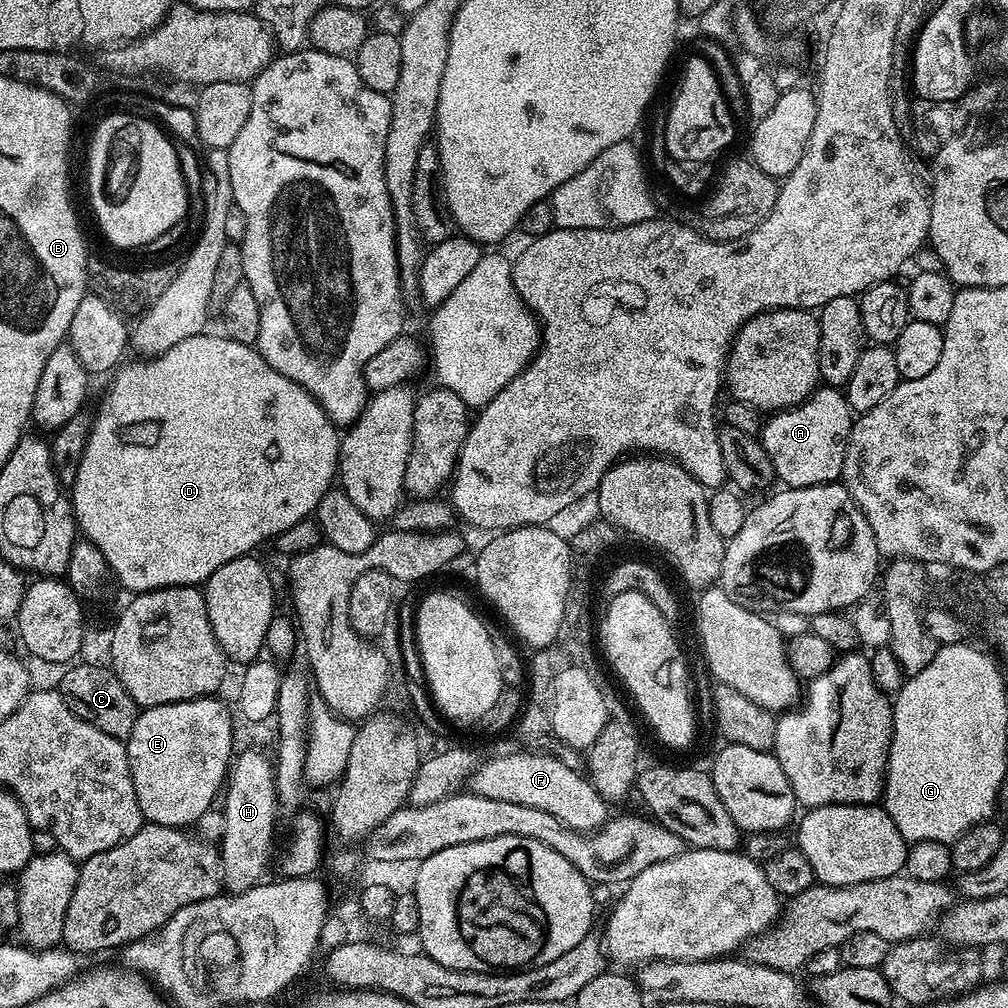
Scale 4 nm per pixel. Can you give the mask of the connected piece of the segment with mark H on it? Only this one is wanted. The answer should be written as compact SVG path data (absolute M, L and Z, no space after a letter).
M244 752L235 757L230 765L230 773L226 778L226 791L222 796L222 804L224 800L224 837L218 840L218 851L220 853L220 865L222 866L222 872L224 874L224 888L229 893L235 894L237 892L245 892L255 886L255 884L261 883L265 879L264 871L268 868L268 854L272 848L272 834L276 830L276 812L278 813L278 801L276 798L276 770L273 761L264 752Z

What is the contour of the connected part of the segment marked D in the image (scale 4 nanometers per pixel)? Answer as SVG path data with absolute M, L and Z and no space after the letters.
M223 334L208 335L191 336L178 342L178 346L170 346L170 350L161 356L136 362L140 364L125 363L115 369L111 377L113 380L108 384L108 393L101 398L100 409L92 416L86 450L70 485L70 499L77 525L86 539L105 556L113 577L119 582L121 580L132 594L153 592L159 588L203 585L210 574L218 570L218 566L226 566L226 562L234 558L255 553L255 548L263 540L271 541L290 530L290 526L309 519L338 476L342 436L319 402L302 386L298 386L298 382L286 378L286 374L278 374L278 370L267 364L253 345L234 342Z

